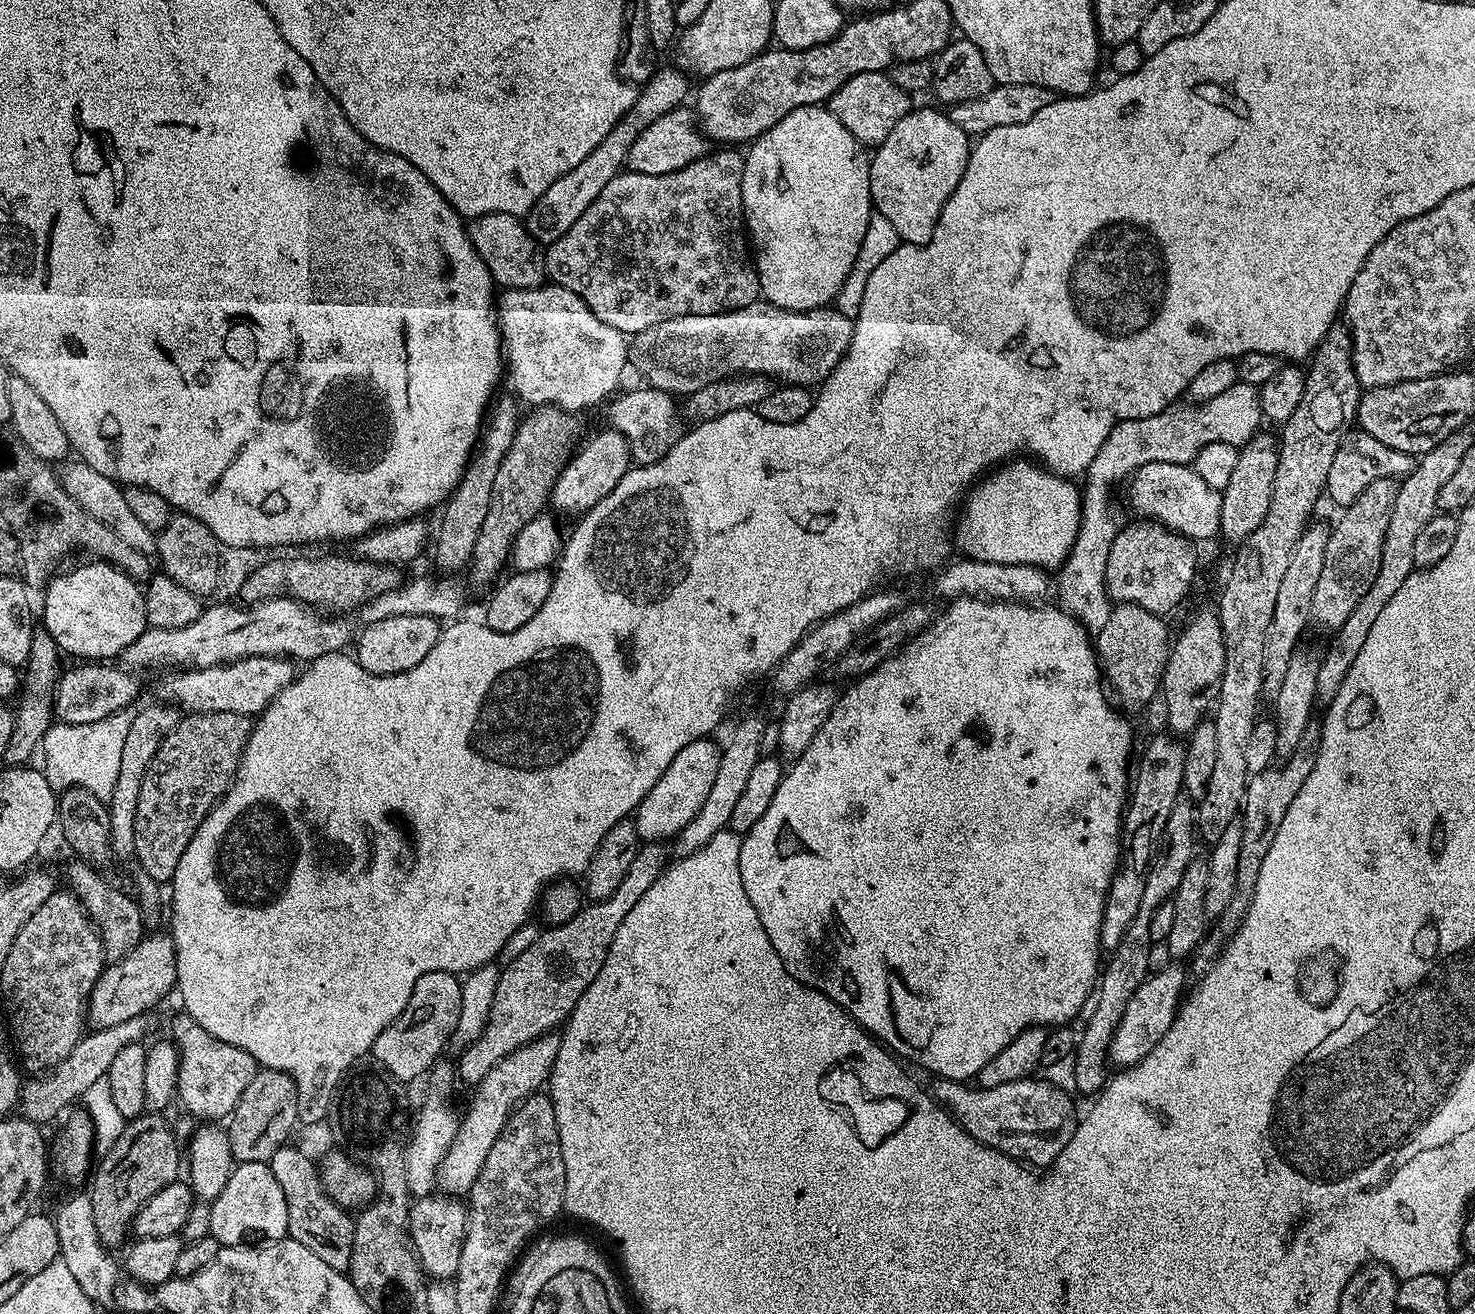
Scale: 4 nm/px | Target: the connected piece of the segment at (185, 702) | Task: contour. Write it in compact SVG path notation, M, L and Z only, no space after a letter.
M247 656L244 660L233 660L213 668L193 668L182 670L178 676L172 676L160 688L159 698L165 705L175 705L185 713L190 712L229 712L255 717L264 711L286 686L290 686L298 675L298 668L291 659L282 656Z

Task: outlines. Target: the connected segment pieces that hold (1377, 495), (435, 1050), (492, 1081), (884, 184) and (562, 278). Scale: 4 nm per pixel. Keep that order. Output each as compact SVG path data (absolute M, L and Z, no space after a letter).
M1395 479L1370 482L1352 504L1343 509L1337 524L1331 525L1330 542L1326 542L1326 559L1322 565L1322 574L1318 577L1318 586L1314 590L1312 620L1327 630L1335 630L1346 622L1350 610L1358 604L1358 598L1370 590L1374 574L1382 562L1382 538L1386 538L1386 529L1390 526L1390 510L1394 510L1394 498L1400 489Z
M450 972L422 974L422 978L414 982L406 1010L402 1010L402 1014L398 1014L398 1018L394 1018L382 1034L378 1034L370 1056L393 1080L407 1082L418 1078L445 1055L444 1047L455 1034L460 1015L464 1012L464 992L460 989L460 980L459 975Z
M553 1030L545 1036L534 1038L524 1046L504 1056L475 1085L472 1101L468 1109L459 1117L460 1125L449 1149L441 1160L438 1169L438 1188L444 1194L466 1194L474 1186L478 1178L478 1170L482 1170L482 1162L486 1162L486 1154L494 1146L500 1132L507 1124L510 1113L520 1101L539 1093L540 1088L549 1083L554 1058L558 1058L558 1046L561 1033Z
M932 108L909 110L904 117L886 134L881 144L875 145L870 156L870 194L872 207L877 213L890 220L891 225L906 244L925 244L934 234L934 226L942 214L942 206L954 194L962 174L966 174L966 162L970 151L970 138L948 116L947 111L935 112Z
M728 146L721 147L719 150L721 152L709 151L702 158L690 162L690 166L682 166L682 170L674 170L670 174L638 174L624 170L619 176L610 178L602 194L598 194L598 198L590 202L582 218L578 218L578 222L574 222L574 226L570 226L570 230L566 230L562 238L558 238L558 242L547 245L544 252L547 279L566 290L574 290L574 294L578 294L578 298L582 298L582 302L586 302L586 306L594 310L598 318L602 318L602 322L606 322L608 326L614 326L614 330L625 334L650 330L650 326L658 326L658 322L666 322L670 318L733 312L735 308L753 304L760 296L760 280L756 277L756 265L750 255L750 240L746 235L744 223L744 203L742 202L744 156Z

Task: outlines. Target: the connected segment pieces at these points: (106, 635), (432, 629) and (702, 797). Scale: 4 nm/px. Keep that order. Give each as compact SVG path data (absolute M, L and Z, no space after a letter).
M88 562L65 576L53 575L46 585L44 596L44 620L42 627L52 635L61 653L78 657L84 662L108 662L125 652L148 627L146 606L141 585L115 564Z
M398 614L394 618L382 618L373 624L364 624L361 629L354 640L354 658L362 670L375 676L397 676L418 666L418 662L422 662L422 658L434 650L434 642L438 642L442 624L434 616Z
M701 738L690 742L690 746L682 746L682 750L678 750L678 754L674 754L674 762L670 762L670 766L666 766L662 778L658 778L658 782L654 782L650 794L646 794L646 798L642 798L642 802L636 807L634 823L641 841L671 841L682 830L682 826L686 826L686 822L690 822L690 818L694 818L694 814L698 814L698 809L702 806L702 802L706 802L710 789L714 787L714 777L718 774L718 762L722 748L719 743L716 745L714 741L715 739L712 738Z

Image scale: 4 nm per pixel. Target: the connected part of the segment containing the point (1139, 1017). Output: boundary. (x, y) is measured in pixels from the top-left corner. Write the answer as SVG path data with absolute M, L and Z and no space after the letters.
M1173 962L1166 966L1166 970L1153 972L1145 980L1138 990L1134 990L1134 998L1126 1002L1126 1010L1118 1022L1118 1030L1114 1030L1112 1045L1108 1051L1111 1063L1116 1066L1131 1066L1138 1064L1158 1042L1172 1028L1176 1020L1176 1013L1180 1011L1182 1001L1185 999L1184 992L1184 967L1180 962Z

